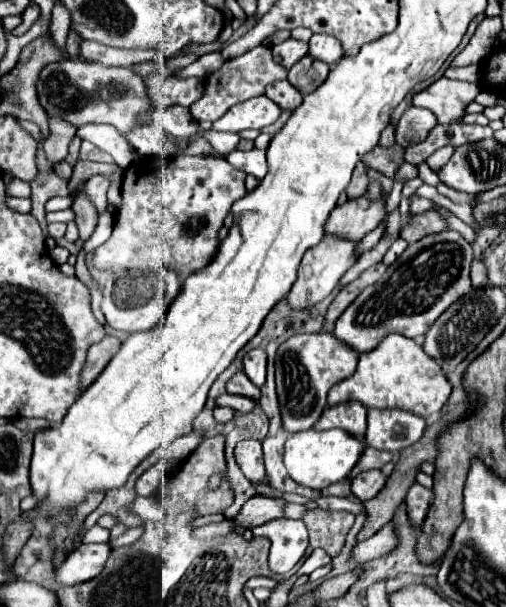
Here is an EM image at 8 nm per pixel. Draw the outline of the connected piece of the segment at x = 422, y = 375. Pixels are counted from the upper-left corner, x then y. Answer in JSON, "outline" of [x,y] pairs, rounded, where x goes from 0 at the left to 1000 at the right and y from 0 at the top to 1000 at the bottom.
{"outline":[[[779,549],[779,552],[767,552],[731,582],[711,585],[700,618],[652,641],[648,667],[708,657],[727,674],[731,671],[747,671],[747,674],[787,671],[787,674],[802,674],[818,684],[846,690],[870,680],[889,647],[893,647],[893,634],[881,624],[874,605],[850,585],[842,585],[826,565],[818,565],[814,558],[802,558],[798,552]]]}

